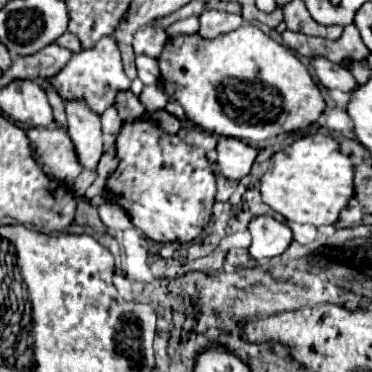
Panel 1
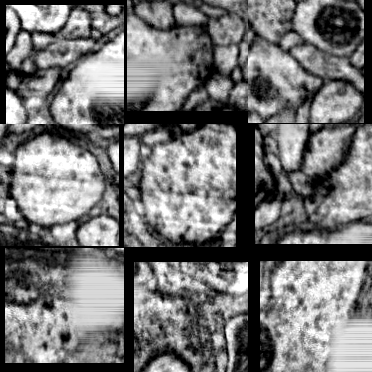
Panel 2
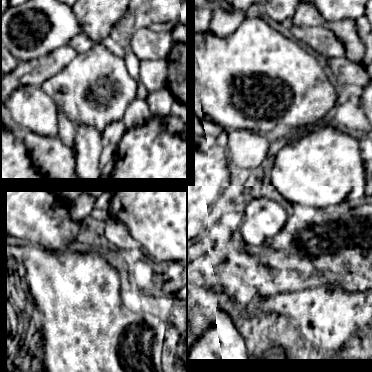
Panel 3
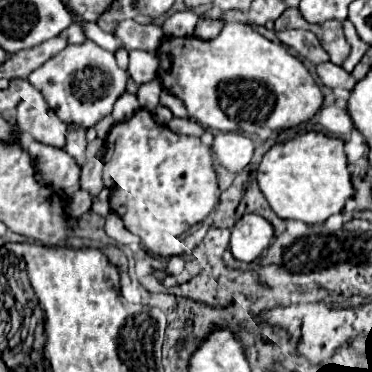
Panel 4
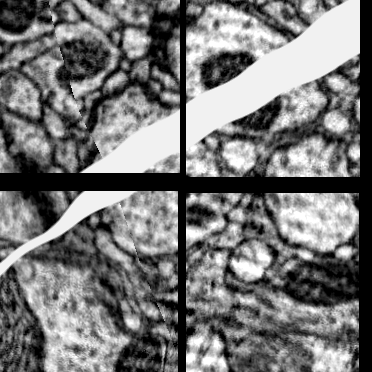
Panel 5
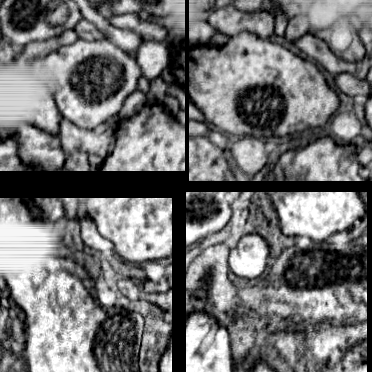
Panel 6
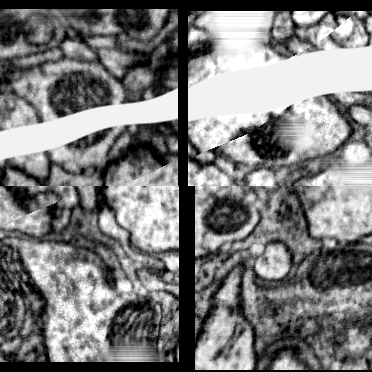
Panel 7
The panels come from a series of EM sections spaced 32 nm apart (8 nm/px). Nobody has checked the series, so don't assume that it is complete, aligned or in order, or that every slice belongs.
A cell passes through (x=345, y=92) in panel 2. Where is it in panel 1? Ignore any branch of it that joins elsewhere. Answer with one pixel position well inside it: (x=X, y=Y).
(x=24, y=100)

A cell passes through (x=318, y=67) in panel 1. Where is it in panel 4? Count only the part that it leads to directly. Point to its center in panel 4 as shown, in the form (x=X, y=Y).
(x=333, y=76)

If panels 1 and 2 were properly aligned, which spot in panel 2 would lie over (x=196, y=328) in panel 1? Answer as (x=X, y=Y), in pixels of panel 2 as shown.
(x=184, y=341)

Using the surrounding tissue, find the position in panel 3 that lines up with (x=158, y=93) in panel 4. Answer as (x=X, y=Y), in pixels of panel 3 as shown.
(x=170, y=102)

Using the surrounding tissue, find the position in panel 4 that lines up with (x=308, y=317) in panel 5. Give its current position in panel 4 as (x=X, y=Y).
(x=300, y=289)

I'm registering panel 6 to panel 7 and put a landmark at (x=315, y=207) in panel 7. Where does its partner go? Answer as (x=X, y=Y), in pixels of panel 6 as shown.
(x=289, y=204)

